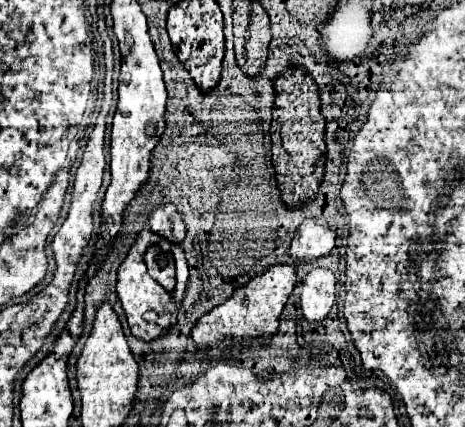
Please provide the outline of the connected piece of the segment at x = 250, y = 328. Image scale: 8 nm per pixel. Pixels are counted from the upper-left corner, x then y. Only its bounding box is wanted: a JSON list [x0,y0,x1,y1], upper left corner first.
[192,266,296,346]

